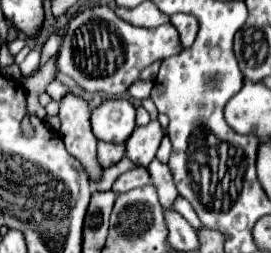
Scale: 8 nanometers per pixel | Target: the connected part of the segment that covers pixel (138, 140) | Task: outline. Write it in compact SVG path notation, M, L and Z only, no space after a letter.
M152 120L148 126L136 128L126 142L126 156L140 166L148 166L154 160L164 134L166 132L162 130L158 120Z

